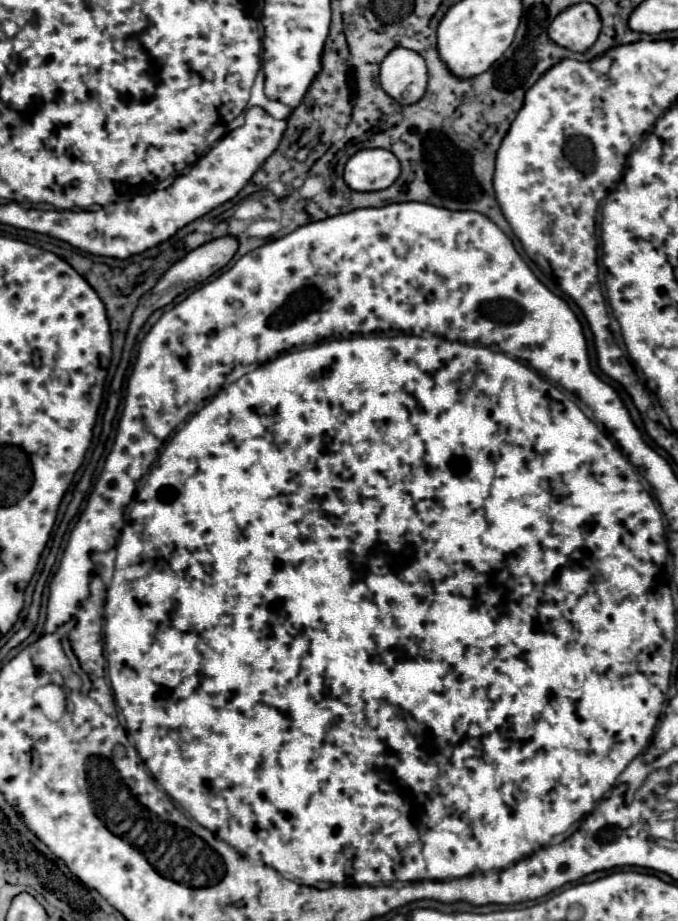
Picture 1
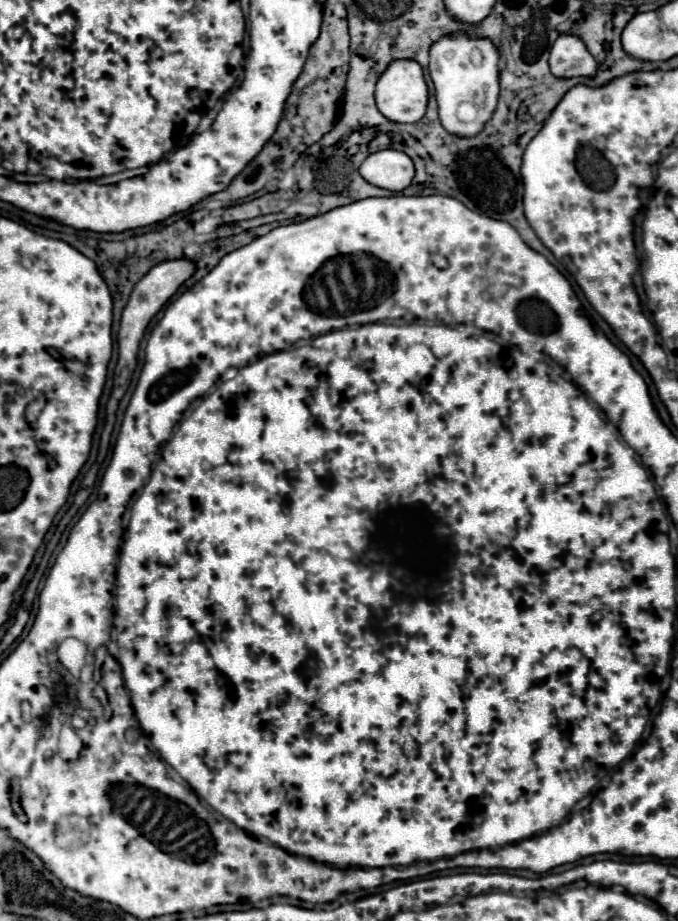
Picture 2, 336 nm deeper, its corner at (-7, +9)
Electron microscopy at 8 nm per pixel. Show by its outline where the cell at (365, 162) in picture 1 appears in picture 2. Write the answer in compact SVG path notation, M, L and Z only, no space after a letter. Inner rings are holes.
M384 149L372 153L362 165L360 175L376 187L388 191L404 191L414 177L414 163L412 159L396 149Z

